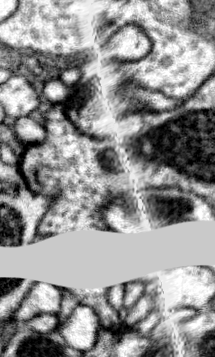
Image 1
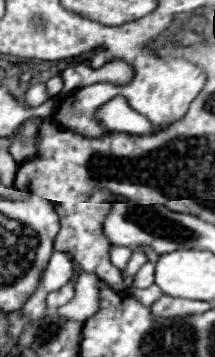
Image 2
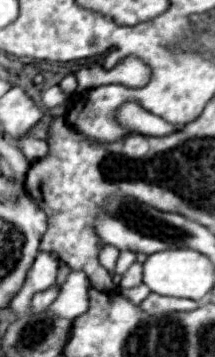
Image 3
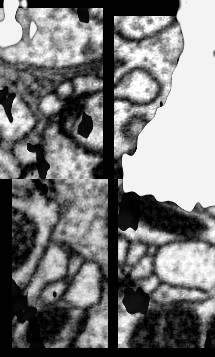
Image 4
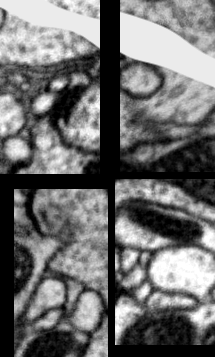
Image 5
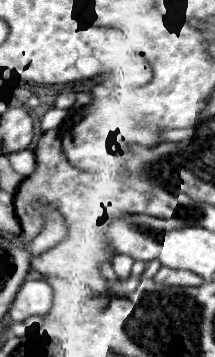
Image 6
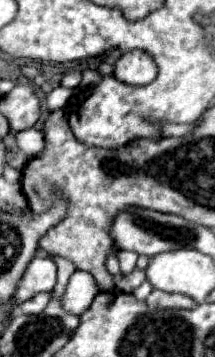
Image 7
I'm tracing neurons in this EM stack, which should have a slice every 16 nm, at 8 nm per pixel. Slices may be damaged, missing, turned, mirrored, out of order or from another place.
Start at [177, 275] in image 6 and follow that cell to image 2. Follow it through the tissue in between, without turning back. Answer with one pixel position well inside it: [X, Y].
[166, 308]

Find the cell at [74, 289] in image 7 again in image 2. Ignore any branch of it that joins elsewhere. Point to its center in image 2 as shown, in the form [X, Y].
[85, 305]

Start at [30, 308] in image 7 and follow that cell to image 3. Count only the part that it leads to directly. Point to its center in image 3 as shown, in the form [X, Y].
[40, 302]

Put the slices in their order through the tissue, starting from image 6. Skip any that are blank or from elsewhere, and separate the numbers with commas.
6, 7, 5, 1, 4, 3, 2

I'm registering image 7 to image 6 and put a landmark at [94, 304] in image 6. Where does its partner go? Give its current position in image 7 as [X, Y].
[102, 300]

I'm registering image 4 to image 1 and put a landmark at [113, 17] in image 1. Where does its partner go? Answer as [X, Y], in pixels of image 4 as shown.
[124, 57]

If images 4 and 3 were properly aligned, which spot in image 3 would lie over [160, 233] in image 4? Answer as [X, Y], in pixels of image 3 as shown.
[150, 242]

